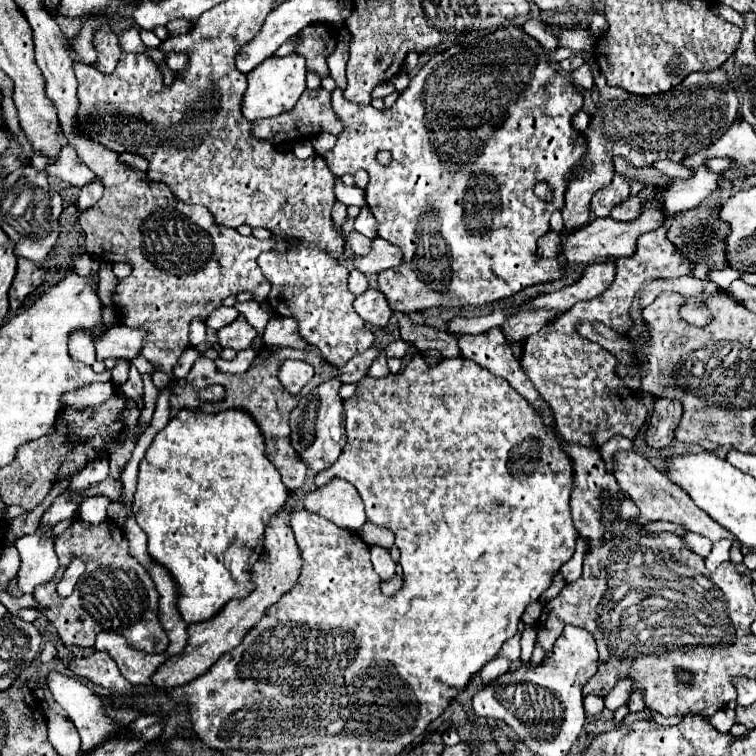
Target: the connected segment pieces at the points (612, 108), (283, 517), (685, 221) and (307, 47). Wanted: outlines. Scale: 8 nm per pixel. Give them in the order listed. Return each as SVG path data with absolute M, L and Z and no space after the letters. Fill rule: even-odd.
M586 54L586 62L592 66L594 82L600 90L600 100L592 116L592 126L584 132L588 138L586 166L568 184L566 206L562 210L564 228L572 230L578 224L586 224L590 218L590 200L596 190L606 188L614 176L614 156L624 156L636 168L654 160L680 160L700 148L714 144L726 128L732 126L738 112L738 96L734 94L728 76L722 68L712 72L688 74L676 88L656 96L636 96L620 88L606 86L604 74L594 64L592 54Z
M284 504L282 512L276 514L266 528L264 552L262 552L258 564L254 564L254 568L250 572L254 590L238 602L230 600L216 616L188 626L188 646L184 648L184 652L168 658L152 678L152 682L158 688L182 686L182 684L188 684L190 680L202 676L222 654L230 652L232 648L236 648L242 642L242 638L248 634L248 630L268 614L270 604L280 602L280 598L296 584L296 580L300 578L300 568L302 568L304 560L302 560L302 552L294 540L294 532L292 532L292 528L288 528L288 520L292 518L292 512L294 512L294 508L290 504Z
M700 208L698 216L694 214L694 210L692 212L684 212L684 214L678 214L678 216L668 218L666 224L664 224L664 228L668 230L668 238L676 246L676 250L680 250L682 256L692 264L690 276L700 278L700 280L708 280L708 274L712 270L724 270L724 266L728 268L724 240L730 234L730 224L724 224L724 220L720 218L718 210ZM698 218L704 218L704 220L698 220ZM706 238L712 238L710 246L706 246Z
M310 24L308 28L304 28L298 36L296 48L294 52L302 54L306 58L306 68L308 72L314 72L320 78L330 76L326 58L330 56L330 52L334 52L336 44L338 44L338 34L332 26L328 24ZM322 34L328 34L328 44L324 42Z

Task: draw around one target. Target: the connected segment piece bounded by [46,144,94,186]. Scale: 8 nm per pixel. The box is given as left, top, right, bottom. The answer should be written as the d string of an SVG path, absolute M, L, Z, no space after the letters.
M70 144L62 146L60 156L46 166L46 174L56 176L74 186L84 186L94 180L94 172L78 158L76 150Z

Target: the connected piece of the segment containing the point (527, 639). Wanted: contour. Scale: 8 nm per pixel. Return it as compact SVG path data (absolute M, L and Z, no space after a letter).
M526 626L522 632L522 656L520 656L522 664L530 660L532 650L534 650L534 640L536 640L536 626Z

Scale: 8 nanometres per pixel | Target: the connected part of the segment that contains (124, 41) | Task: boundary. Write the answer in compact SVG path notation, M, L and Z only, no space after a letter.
M136 30L124 32L122 38L118 38L118 40L120 40L120 48L122 48L124 52L140 52L140 54L146 52L146 46L144 46L144 42L140 40L140 36L138 36Z

